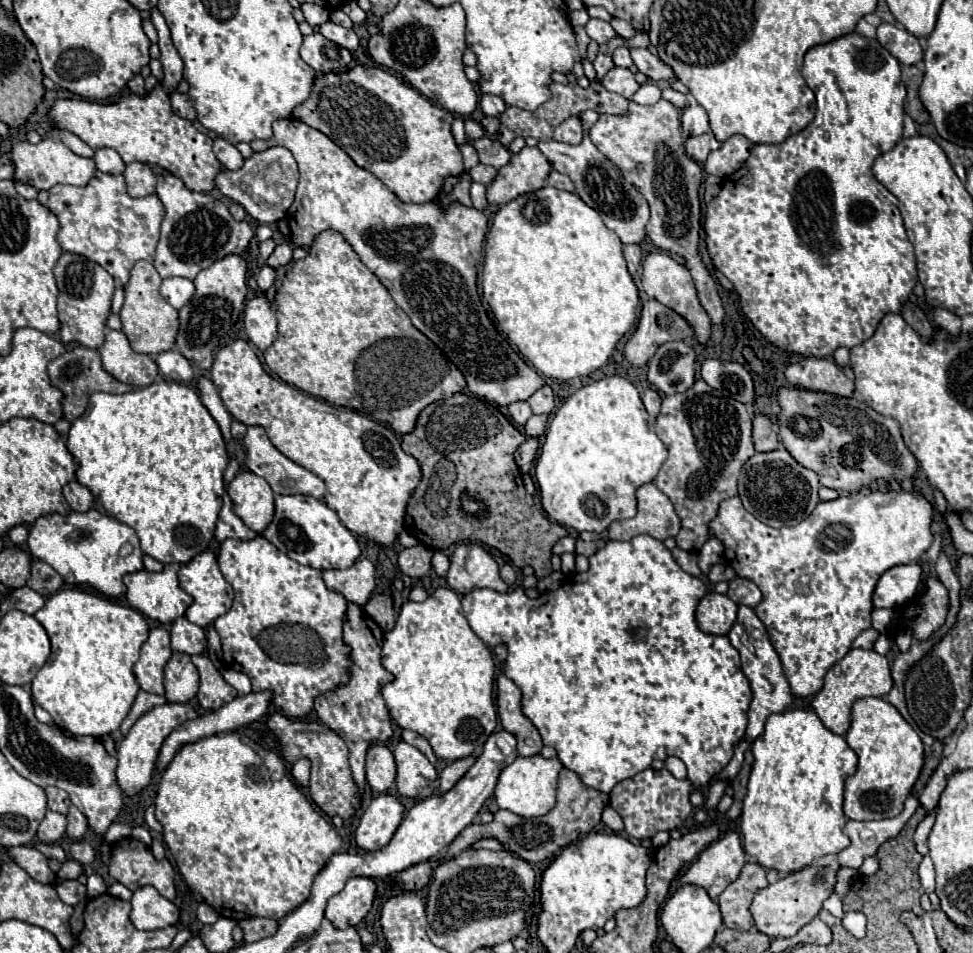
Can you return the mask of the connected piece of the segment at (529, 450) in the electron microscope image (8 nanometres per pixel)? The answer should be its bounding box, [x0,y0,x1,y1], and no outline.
[515,439,539,473]

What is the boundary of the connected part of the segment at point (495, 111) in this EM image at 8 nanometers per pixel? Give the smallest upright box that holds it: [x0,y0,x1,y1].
[479,95,507,117]

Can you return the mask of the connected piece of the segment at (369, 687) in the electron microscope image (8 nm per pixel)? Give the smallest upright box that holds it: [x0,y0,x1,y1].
[315,605,393,797]

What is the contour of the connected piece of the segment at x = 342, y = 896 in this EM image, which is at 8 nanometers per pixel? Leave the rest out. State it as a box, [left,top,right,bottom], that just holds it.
[325,877,377,929]

